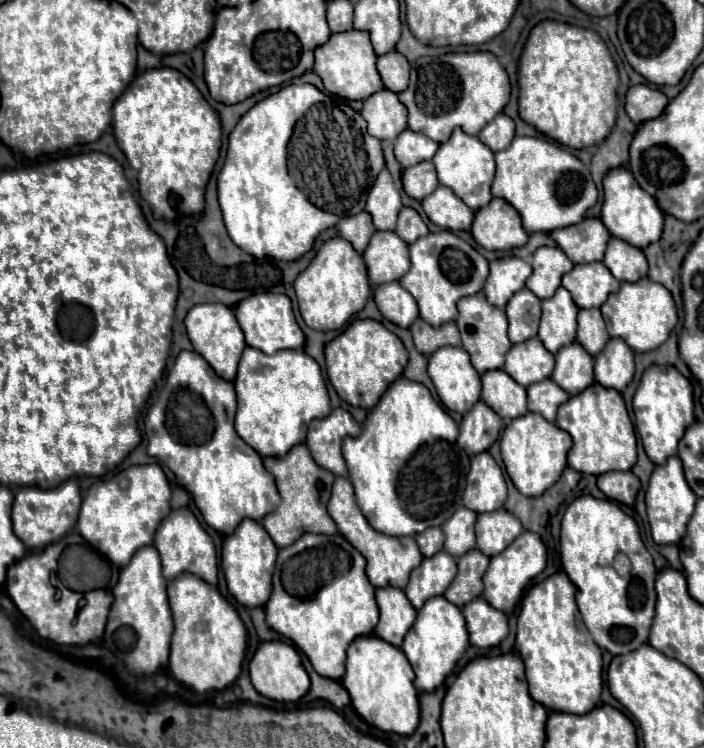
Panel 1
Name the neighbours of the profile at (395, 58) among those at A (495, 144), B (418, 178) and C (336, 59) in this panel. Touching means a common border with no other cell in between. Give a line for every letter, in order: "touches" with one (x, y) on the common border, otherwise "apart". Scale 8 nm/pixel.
A: apart
B: apart
C: touches (379, 72)

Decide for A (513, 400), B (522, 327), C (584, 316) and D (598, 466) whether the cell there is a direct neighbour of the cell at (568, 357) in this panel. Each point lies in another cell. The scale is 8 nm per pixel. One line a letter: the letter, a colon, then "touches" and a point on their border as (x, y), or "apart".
A: apart
B: apart
C: touches (584, 348)
D: touches (582, 389)

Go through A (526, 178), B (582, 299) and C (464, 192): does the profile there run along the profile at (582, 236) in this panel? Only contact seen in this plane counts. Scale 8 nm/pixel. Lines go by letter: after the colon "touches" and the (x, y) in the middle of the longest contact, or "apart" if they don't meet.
A: touches (567, 226)
B: touches (588, 262)
C: apart

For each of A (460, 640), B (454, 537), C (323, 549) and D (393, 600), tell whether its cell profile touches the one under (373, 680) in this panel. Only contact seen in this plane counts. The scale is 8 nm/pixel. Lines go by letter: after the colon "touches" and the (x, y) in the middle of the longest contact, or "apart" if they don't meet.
A: touches (411, 667)
B: apart
C: touches (348, 647)
D: touches (386, 641)

